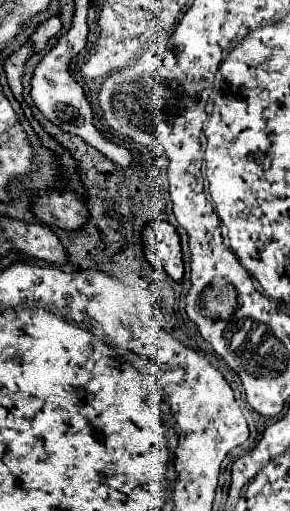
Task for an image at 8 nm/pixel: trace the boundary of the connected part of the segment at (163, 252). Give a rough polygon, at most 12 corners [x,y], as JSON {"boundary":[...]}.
{"boundary":[[167,221],[142,230],[145,258],[155,251],[161,269],[183,279],[181,243]]}

